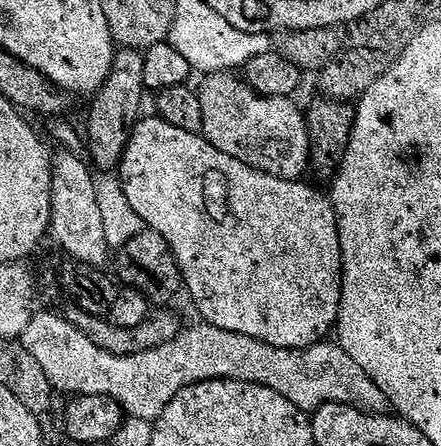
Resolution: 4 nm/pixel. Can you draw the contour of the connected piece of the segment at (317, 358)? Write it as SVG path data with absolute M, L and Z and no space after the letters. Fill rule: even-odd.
M41 312L32 315L21 343L33 358L37 358L52 389L56 393L77 396L108 396L118 402L130 418L154 422L159 418L155 412L162 414L181 390L206 380L259 384L281 394L281 398L289 398L293 406L308 414L324 404L347 404L372 414L386 413L389 408L381 386L377 386L377 382L373 382L373 378L369 378L369 374L365 374L365 370L361 370L361 366L357 366L357 362L353 362L353 358L335 342L308 348L277 348L257 338L199 322L196 328L184 327L179 336L173 338L173 342L165 342L165 346L157 346L145 354L118 356L101 350L92 337L90 340L86 336L83 328L73 326L62 315Z

